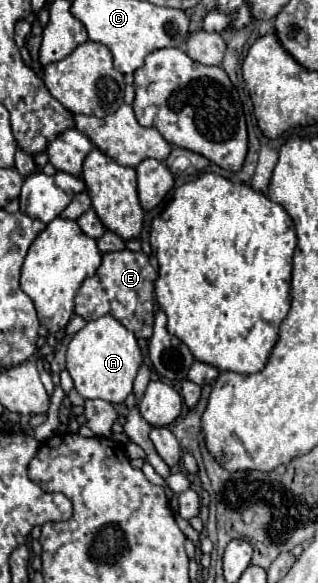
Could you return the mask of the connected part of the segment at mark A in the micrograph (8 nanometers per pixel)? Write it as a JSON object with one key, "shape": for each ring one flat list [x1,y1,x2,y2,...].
{"shape":[[104,315,96,321,88,321,72,337,66,351,66,369,74,379,76,391,84,399,104,399,112,405,122,405,132,393,132,383,142,361,144,357,134,333,130,333,120,321,110,315]]}

